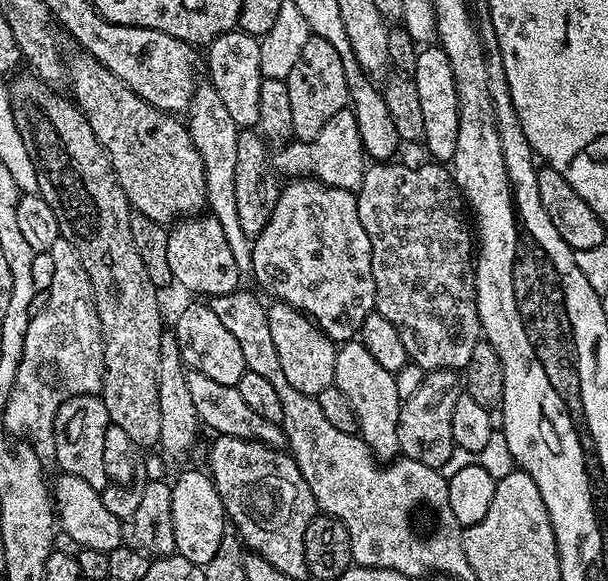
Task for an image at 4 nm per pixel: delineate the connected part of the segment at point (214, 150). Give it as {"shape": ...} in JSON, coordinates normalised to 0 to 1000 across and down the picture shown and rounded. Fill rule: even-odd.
{"shape":[[[344,139],[334,141],[319,155],[309,186],[311,198],[313,234],[336,277],[339,356],[365,389],[375,423],[382,427],[382,437],[388,446],[388,456],[398,470],[410,468],[414,413],[405,406],[395,389],[395,372],[388,361],[388,243],[395,222],[388,208],[382,208],[368,174],[362,174],[362,160]]]}

